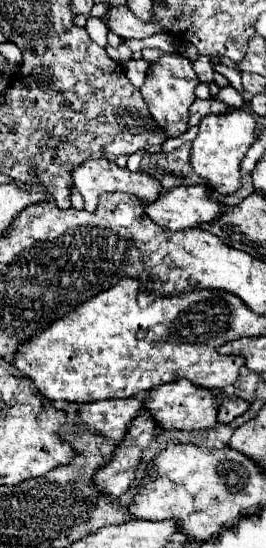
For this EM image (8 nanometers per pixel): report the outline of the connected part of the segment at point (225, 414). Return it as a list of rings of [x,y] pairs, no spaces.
[[[226,394],[226,398],[224,398],[224,402],[222,402],[222,408],[220,408],[220,422],[232,422],[236,416],[240,416],[240,414],[244,414],[246,410],[250,408],[250,402],[246,402],[246,400],[242,400],[242,398],[238,398],[238,396],[234,396],[234,394]]]

